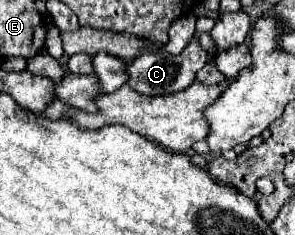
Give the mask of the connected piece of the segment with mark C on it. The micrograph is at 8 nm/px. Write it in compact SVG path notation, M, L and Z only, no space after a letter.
M192 39L190 45L180 55L170 55L168 51L152 51L152 53L140 55L132 63L128 63L128 67L126 67L128 85L134 91L138 91L140 95L150 95L150 97L182 91L194 81L196 71L202 69L208 61L208 55L204 55L204 51L200 51L200 49L202 47L196 43L196 39Z

